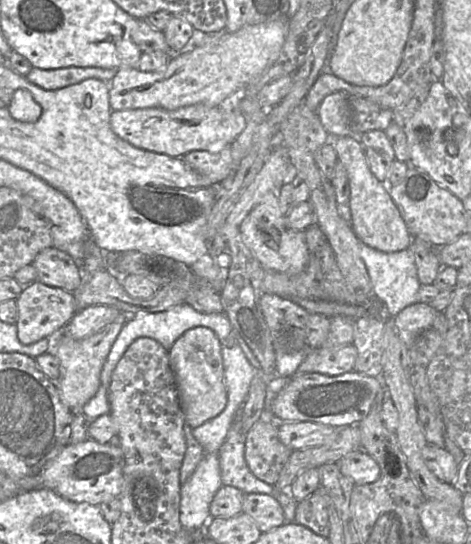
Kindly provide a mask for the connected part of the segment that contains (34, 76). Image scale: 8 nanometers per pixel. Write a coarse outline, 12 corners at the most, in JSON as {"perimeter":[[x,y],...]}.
{"perimeter":[[33,67],[26,78],[56,90],[89,78],[110,83],[115,68]]}

